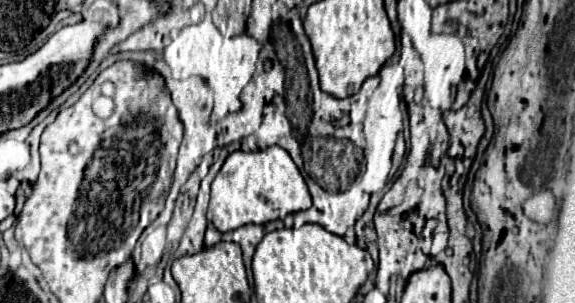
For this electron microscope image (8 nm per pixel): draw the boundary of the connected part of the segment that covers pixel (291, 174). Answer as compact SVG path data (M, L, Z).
M269 146L257 152L233 152L227 156L211 184L207 220L211 220L219 232L231 232L245 224L283 220L287 214L307 208L311 208L311 196L299 168L283 148Z

